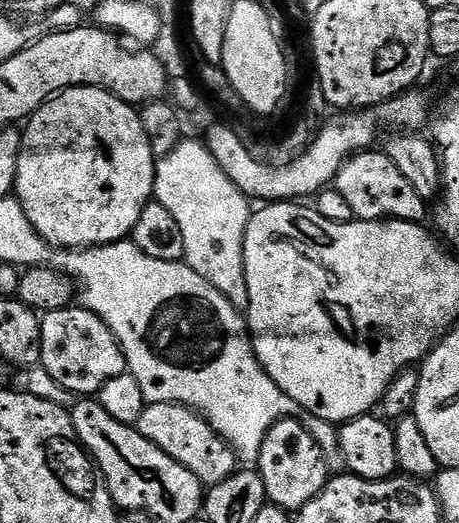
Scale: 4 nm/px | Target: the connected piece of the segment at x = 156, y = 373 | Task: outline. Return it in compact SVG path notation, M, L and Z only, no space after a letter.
M131 239L116 241L112 245L97 245L79 251L64 251L59 254L59 268L69 277L78 279L78 297L83 308L98 315L110 327L110 331L120 343L120 350L128 361L127 372L138 379L142 387L145 402L150 405L170 403L187 405L205 417L227 445L236 451L241 462L259 462L260 448L270 431L270 427L279 421L302 418L306 431L319 443L328 463L329 470L344 469L344 460L340 454L340 434L331 421L318 419L312 413L305 413L304 408L290 395L286 395L266 375L256 358L252 338L248 331L248 322L202 275L198 275L184 261L163 261L150 259Z

